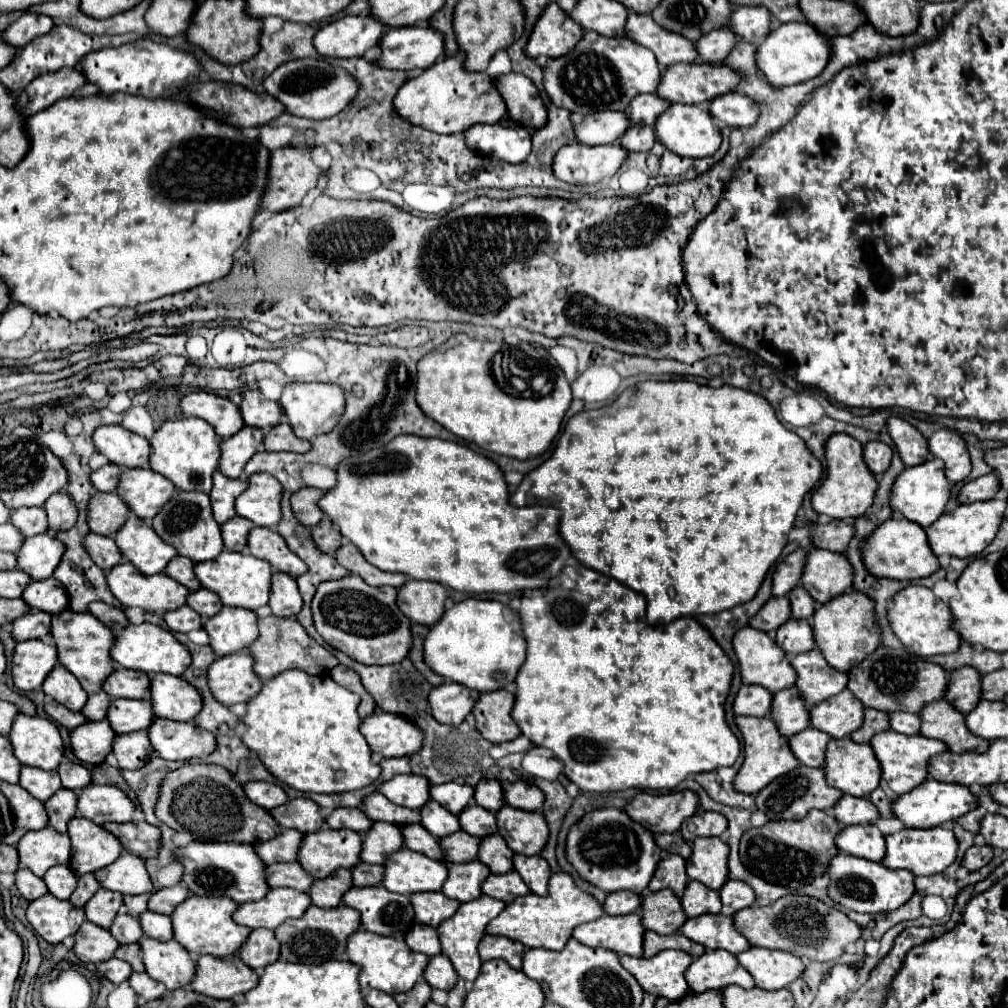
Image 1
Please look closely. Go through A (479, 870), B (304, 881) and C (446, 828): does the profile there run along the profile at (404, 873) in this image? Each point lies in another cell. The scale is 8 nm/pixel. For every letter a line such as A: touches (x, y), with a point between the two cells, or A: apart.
A: touches (446, 878)
B: apart
C: apart

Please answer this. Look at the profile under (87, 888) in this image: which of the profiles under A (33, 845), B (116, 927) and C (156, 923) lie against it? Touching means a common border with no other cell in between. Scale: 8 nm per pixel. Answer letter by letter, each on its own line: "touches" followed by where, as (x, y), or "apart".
A: apart
B: apart
C: apart

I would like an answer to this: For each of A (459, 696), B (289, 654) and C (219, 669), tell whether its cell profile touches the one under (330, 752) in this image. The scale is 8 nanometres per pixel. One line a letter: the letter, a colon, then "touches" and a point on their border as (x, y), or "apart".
A: apart
B: touches (297, 669)
C: touches (255, 694)

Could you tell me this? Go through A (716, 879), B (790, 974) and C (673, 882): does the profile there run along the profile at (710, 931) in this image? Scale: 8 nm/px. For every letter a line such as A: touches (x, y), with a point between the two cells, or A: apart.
A: apart
B: touches (743, 950)
C: apart

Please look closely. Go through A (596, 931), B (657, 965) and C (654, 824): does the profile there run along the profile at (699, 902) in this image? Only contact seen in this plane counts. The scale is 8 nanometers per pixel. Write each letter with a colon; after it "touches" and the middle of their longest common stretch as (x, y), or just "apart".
A: apart
B: apart
C: apart

